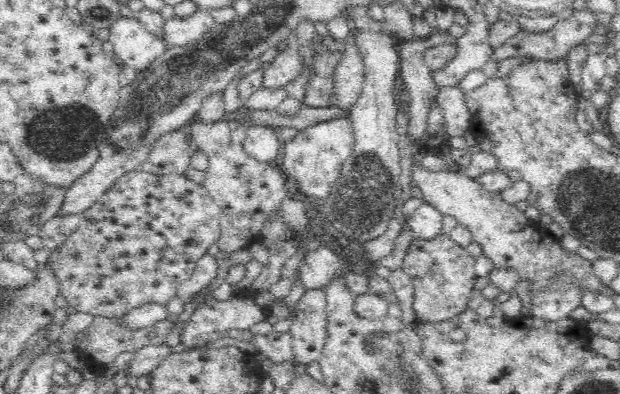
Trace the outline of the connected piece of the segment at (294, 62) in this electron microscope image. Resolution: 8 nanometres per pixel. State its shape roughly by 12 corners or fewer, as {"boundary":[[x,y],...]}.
{"boundary":[[296,48],[264,65],[262,87],[280,89],[302,72]]}

